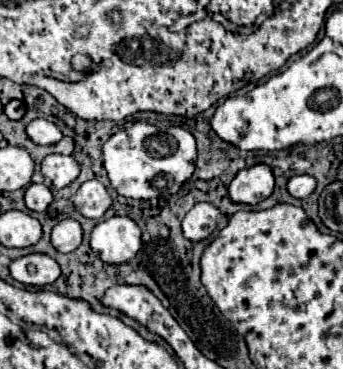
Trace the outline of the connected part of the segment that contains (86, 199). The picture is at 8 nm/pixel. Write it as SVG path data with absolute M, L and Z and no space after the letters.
M98 180L84 182L74 196L76 210L82 216L94 218L94 220L100 220L106 214L106 210L110 208L110 204L112 204L112 198L110 198L108 190Z

